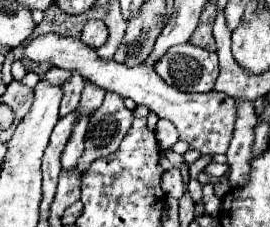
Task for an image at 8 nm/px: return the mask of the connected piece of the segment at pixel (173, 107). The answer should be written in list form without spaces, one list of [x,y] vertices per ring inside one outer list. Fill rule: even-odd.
[[[47,33],[31,39],[23,47],[23,57],[35,63],[51,63],[61,69],[77,69],[81,75],[95,85],[119,93],[123,97],[131,97],[137,105],[145,105],[155,111],[159,117],[167,117],[175,129],[179,131],[179,139],[189,145],[189,149],[197,149],[201,155],[225,153],[229,141],[233,137],[233,127],[237,121],[237,101],[225,93],[209,91],[209,93],[183,93],[175,87],[167,85],[155,71],[153,65],[141,63],[135,67],[121,65],[117,61],[103,61],[97,57],[95,49],[81,43],[77,37],[63,37],[57,33]]]

